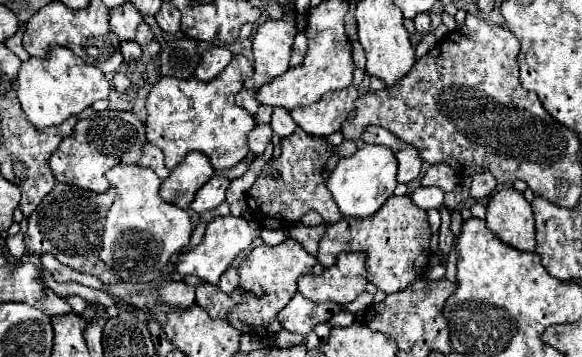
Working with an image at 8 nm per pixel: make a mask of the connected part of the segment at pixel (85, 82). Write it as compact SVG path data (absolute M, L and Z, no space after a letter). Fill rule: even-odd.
M59 45L57 49L49 49L49 57L45 61L37 57L23 61L17 75L17 87L21 109L37 129L61 125L67 117L79 115L95 101L107 99L109 95L107 77L97 67L85 65L85 61L81 61L71 49Z

